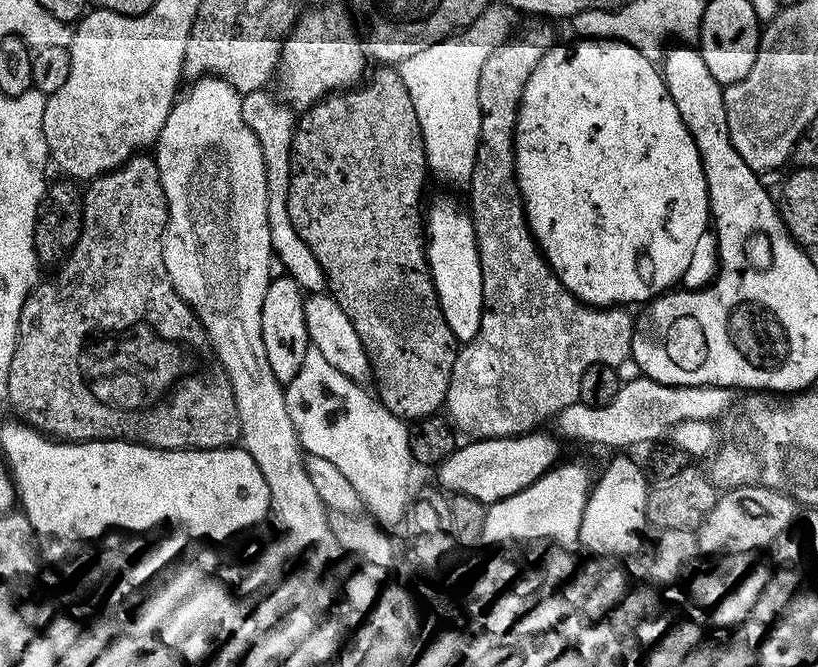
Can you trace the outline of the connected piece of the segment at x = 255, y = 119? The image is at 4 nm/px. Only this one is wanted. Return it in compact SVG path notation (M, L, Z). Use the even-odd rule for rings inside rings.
M271 91L246 92L241 95L242 122L254 130L254 138L258 138L258 146L262 148L262 158L266 164L266 182L268 183L268 201L266 202L266 218L270 226L270 242L273 257L281 264L283 271L305 293L320 294L325 291L324 271L318 266L318 258L298 238L298 230L294 230L294 222L290 222L288 195L290 194L290 174L292 173L292 139L296 133L297 117L287 104L278 102L271 96Z

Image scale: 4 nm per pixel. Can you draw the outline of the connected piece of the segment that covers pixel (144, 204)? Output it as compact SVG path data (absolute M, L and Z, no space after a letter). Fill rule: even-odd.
M137 154L125 161L120 168L92 180L83 189L84 216L82 230L76 245L59 265L56 280L37 283L22 306L22 318L18 326L18 342L14 346L14 358L10 358L7 403L23 423L38 429L45 436L65 442L86 440L128 440L131 444L145 444L147 448L230 448L240 439L240 419L234 390L226 370L218 366L212 340L187 302L174 290L164 261L164 228L168 224L168 199L162 190L160 171L155 159L148 154Z

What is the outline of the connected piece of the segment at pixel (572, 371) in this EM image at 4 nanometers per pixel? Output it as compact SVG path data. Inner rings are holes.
M508 38L490 54L481 68L478 99L481 107L481 136L471 180L466 184L468 204L476 245L482 266L484 313L478 334L457 351L446 401L446 416L468 438L502 439L530 433L543 420L551 421L566 406L580 398L582 374L595 364L620 366L632 354L634 316L627 307L593 308L583 304L553 274L524 217L524 203L516 181L516 115L522 90L538 62L544 57L545 45L536 40Z

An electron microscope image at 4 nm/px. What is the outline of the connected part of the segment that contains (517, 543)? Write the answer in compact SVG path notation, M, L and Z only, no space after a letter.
M557 463L524 490L487 505L483 543L485 545L513 544L514 547L524 551L524 556L530 563L541 564L546 571L563 577L573 567L572 551L577 551L579 545L579 527L582 524L583 510L586 509L588 495L593 485L594 473L592 474L586 465Z

